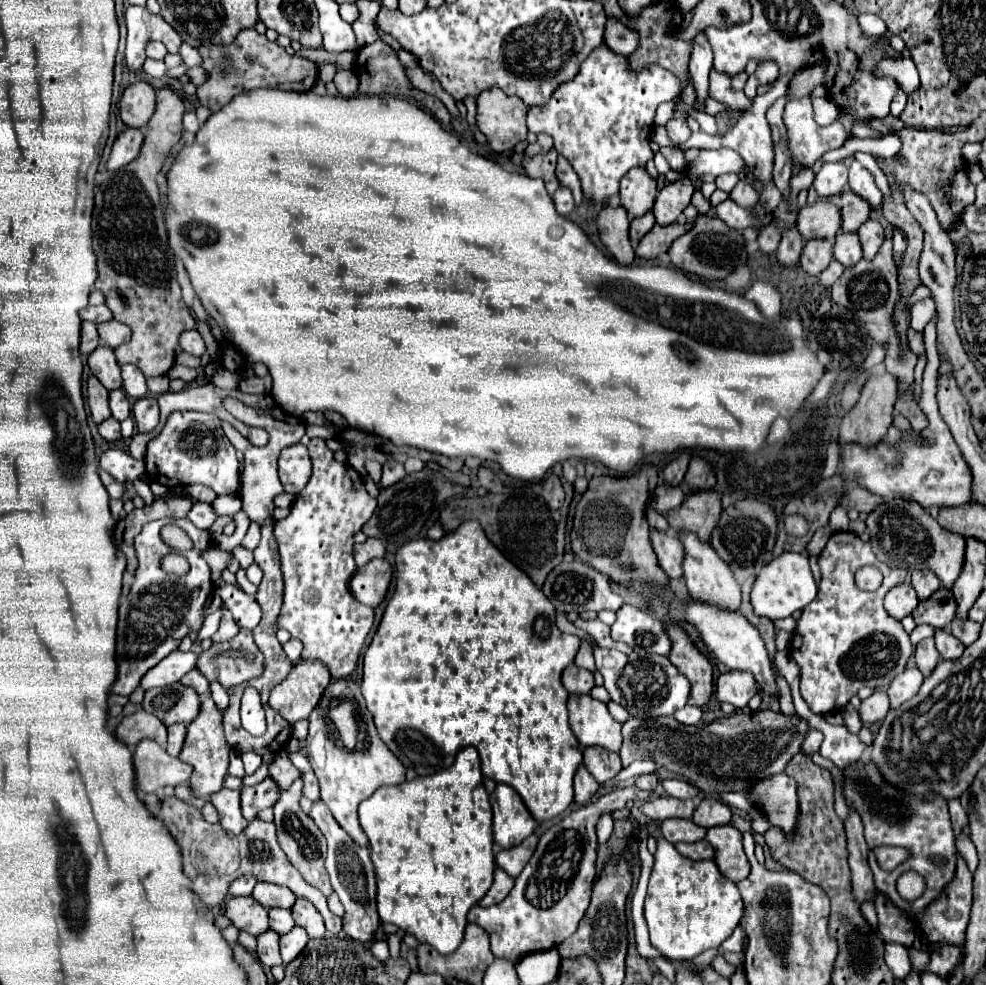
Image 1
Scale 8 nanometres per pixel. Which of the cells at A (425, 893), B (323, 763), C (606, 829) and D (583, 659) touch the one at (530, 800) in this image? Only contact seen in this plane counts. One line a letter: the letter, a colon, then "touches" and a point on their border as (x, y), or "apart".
A: touches (454, 760)
B: touches (396, 757)
C: apart
D: touches (577, 651)

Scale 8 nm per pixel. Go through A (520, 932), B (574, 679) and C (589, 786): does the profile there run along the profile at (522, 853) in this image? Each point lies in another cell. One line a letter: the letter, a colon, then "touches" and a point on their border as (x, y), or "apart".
A: touches (529, 859)
B: apart
C: apart

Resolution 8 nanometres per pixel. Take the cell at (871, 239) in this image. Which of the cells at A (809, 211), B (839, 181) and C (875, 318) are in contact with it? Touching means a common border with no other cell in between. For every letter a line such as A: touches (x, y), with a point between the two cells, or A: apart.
A: apart
B: apart
C: touches (875, 253)

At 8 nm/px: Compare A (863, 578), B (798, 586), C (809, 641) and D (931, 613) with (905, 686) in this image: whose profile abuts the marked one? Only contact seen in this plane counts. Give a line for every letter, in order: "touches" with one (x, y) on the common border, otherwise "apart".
A: apart
B: apart
C: touches (895, 676)
D: apart

